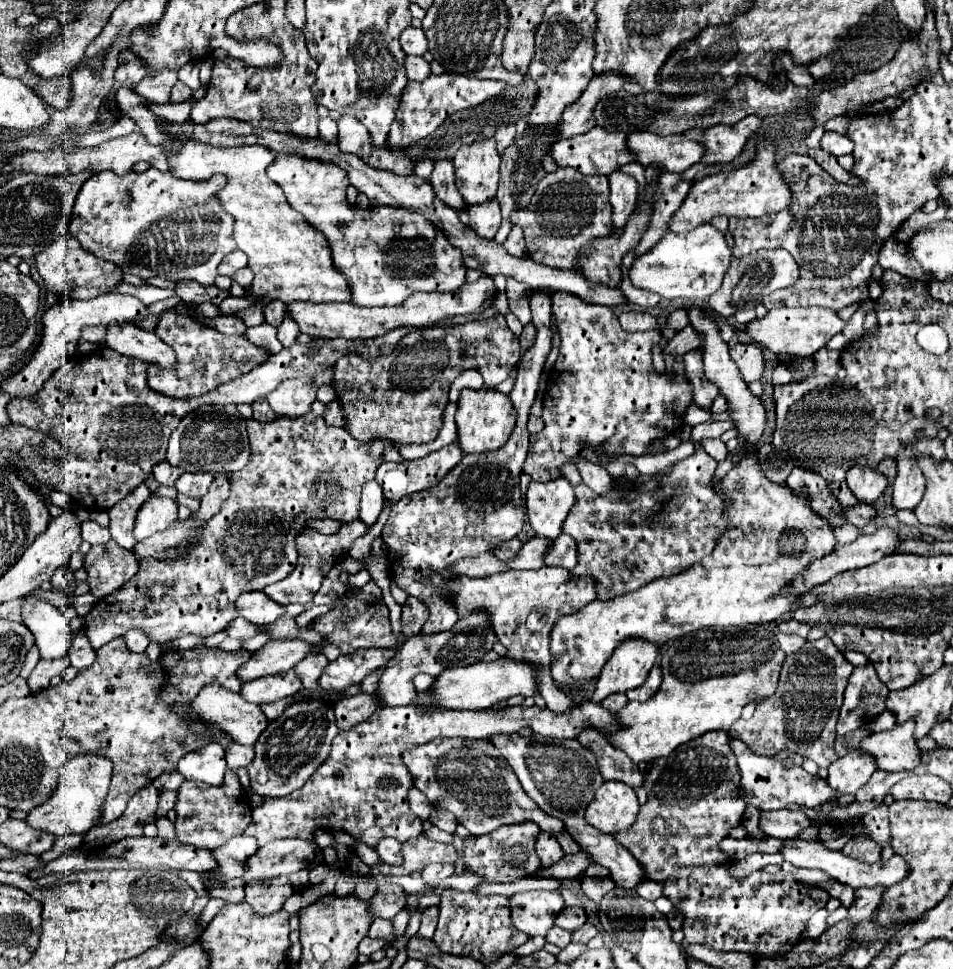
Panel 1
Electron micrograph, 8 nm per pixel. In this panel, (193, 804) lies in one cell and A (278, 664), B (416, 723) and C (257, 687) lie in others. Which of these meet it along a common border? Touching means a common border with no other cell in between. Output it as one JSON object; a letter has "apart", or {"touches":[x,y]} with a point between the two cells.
{"A":"apart","B":{"touches":[249,822]},"C":"apart"}

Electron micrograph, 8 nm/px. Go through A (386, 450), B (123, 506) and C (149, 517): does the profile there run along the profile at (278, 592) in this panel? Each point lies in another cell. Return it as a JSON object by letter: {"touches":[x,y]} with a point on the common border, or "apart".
{"A":{"touches":[295,564]},"B":"apart","C":"apart"}

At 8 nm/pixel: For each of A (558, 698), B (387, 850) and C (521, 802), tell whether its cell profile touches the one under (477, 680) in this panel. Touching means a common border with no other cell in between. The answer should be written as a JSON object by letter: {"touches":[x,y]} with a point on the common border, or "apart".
{"A":{"touches":[531,665]},"B":"apart","C":"apart"}

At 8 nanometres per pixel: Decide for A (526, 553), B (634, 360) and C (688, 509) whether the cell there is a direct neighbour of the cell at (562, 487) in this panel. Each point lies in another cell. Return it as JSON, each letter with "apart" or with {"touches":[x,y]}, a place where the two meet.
{"A":{"touches":[544,536]},"B":{"touches":[546,480]},"C":{"touches":[569,510]}}

